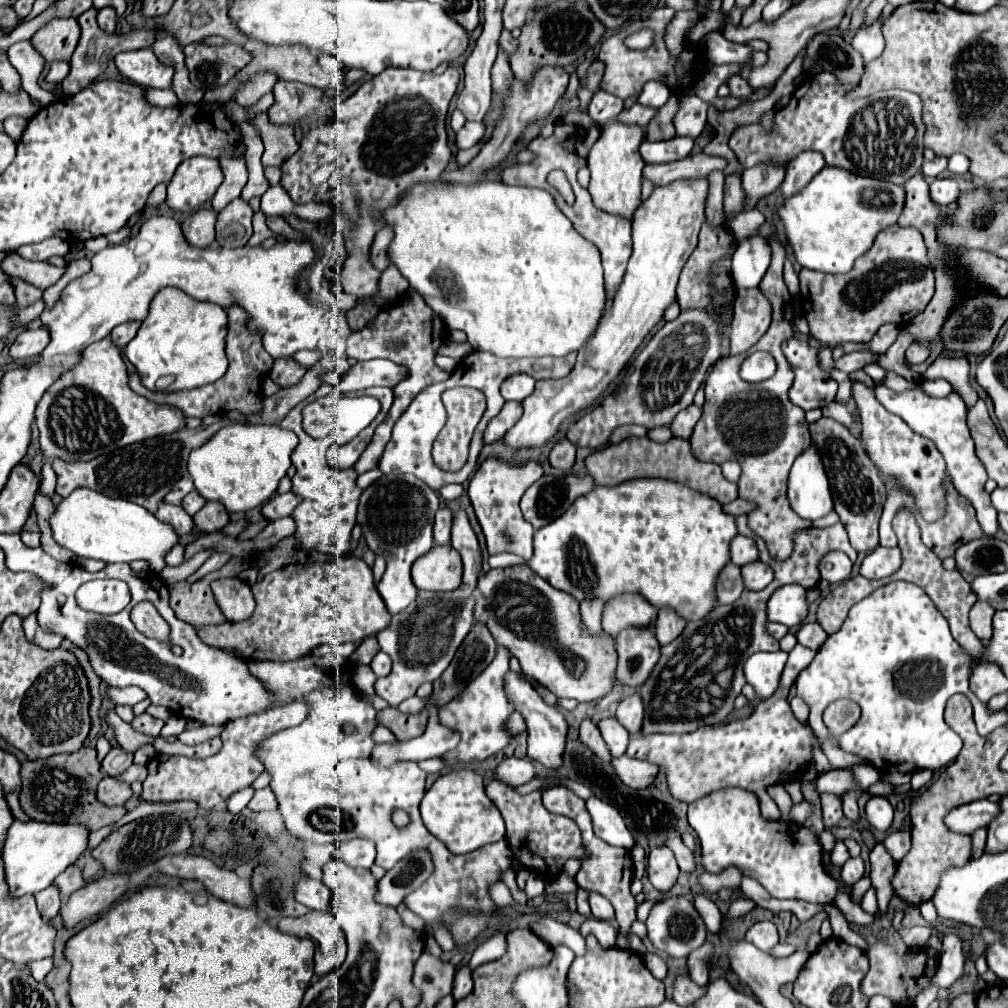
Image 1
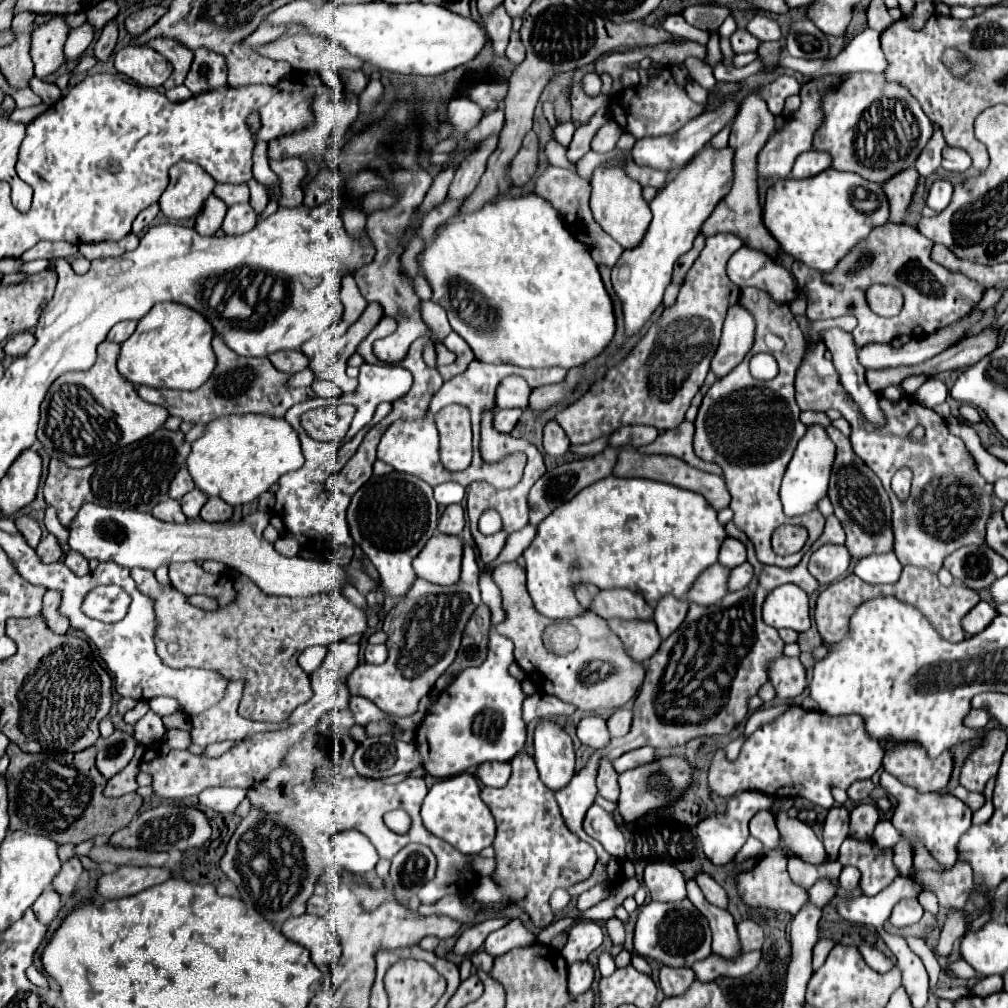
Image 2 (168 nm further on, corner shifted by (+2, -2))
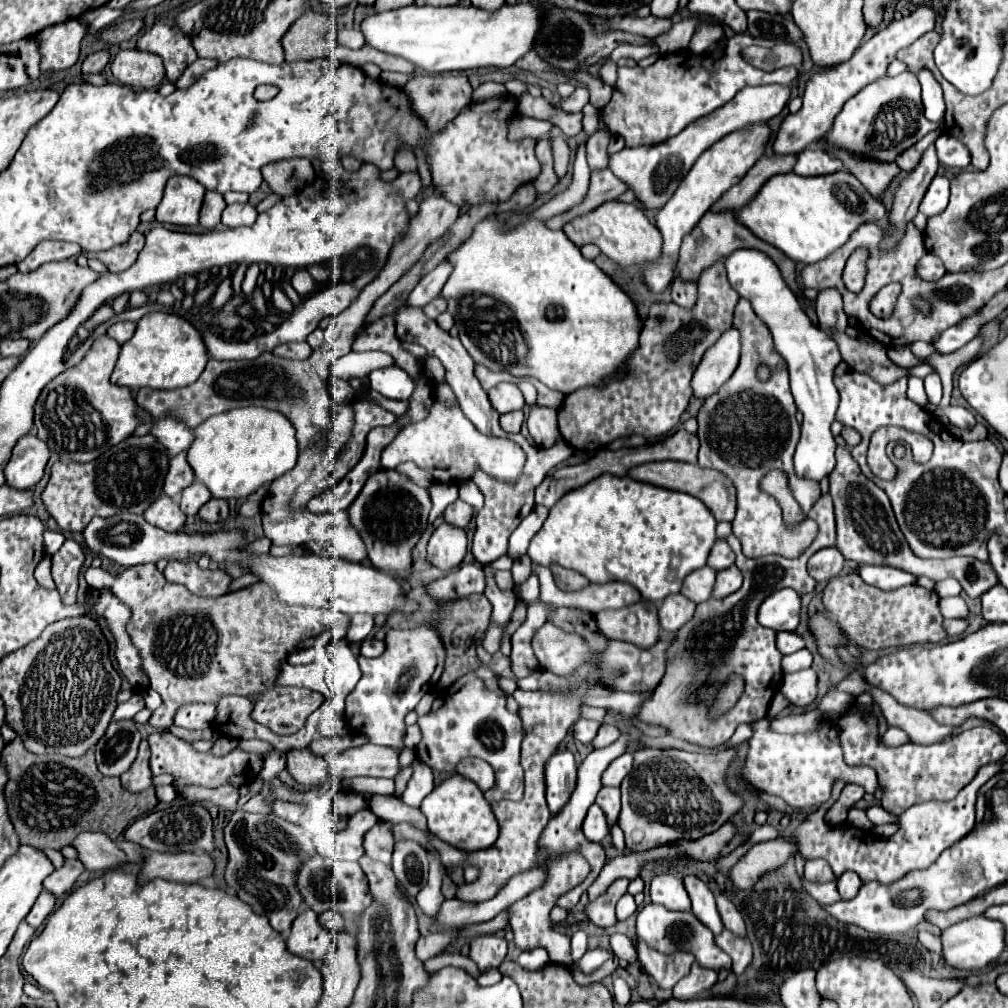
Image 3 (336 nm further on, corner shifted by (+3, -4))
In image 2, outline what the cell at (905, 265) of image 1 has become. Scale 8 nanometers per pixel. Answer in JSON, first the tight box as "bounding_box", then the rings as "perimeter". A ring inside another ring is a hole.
{"bounding_box":[792,222,984,348],"perimeter":[[[886,222],[884,226],[874,228],[870,236],[860,242],[842,262],[838,262],[832,272],[812,270],[802,262],[794,262],[792,274],[796,278],[798,290],[806,296],[808,302],[806,316],[810,320],[828,320],[846,314],[854,316],[858,326],[852,330],[852,336],[858,348],[866,346],[868,342],[892,342],[902,334],[932,334],[938,328],[956,322],[960,316],[968,314],[972,306],[982,298],[984,288],[980,288],[970,278],[958,272],[948,272],[944,266],[936,264],[930,258],[932,246],[934,244],[914,226]],[[862,258],[870,258],[870,262],[858,266]],[[872,284],[890,284],[902,292],[904,306],[898,316],[882,318],[870,310],[866,290]]]}

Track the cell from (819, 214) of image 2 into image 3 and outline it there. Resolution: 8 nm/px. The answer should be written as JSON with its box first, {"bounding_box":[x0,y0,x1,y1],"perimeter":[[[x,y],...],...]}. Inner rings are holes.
{"bounding_box":[737,170,885,264],"perimeter":[[[847,170],[805,178],[795,172],[777,174],[761,186],[761,192],[737,212],[737,220],[745,224],[757,238],[785,252],[791,260],[815,264],[841,248],[849,236],[867,220],[879,220],[885,208],[875,200],[863,184]]]}

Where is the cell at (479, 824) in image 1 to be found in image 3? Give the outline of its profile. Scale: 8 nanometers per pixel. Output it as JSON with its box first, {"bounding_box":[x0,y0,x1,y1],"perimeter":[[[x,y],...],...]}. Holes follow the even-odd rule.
{"bounding_box":[421,774,499,852],"perimeter":[[[453,774],[451,778],[435,786],[433,792],[425,796],[425,800],[421,802],[421,810],[427,818],[429,830],[437,834],[443,842],[459,850],[475,852],[475,850],[489,848],[499,836],[499,824],[491,810],[491,804],[483,798],[483,792],[477,788],[475,782],[469,782],[459,774]]]}

